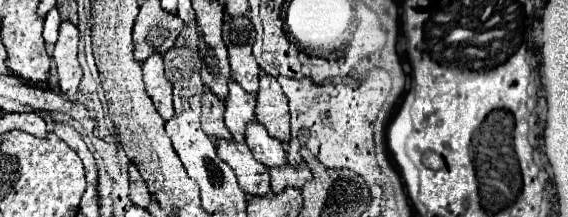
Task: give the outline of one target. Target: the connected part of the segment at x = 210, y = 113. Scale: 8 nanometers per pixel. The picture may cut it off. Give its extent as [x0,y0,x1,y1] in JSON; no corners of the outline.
[202,90,232,140]

